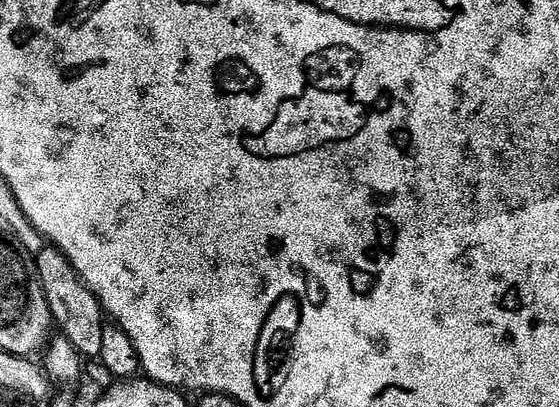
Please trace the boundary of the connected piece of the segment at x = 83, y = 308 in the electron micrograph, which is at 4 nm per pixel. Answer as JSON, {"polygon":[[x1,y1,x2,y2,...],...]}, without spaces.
{"polygon":[[47,247,35,254,36,274,44,288,48,306,52,312,55,328,76,348,81,358,99,358,102,351,102,331,106,324,106,314,100,307,100,300,84,286,76,273,76,268,68,262,68,257,55,247]]}

